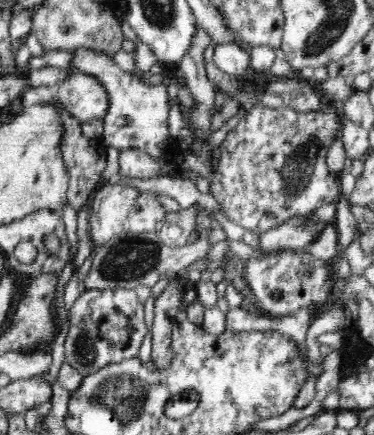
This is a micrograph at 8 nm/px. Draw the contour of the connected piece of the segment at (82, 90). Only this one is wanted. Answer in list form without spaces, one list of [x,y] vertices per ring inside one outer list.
[[[70,69],[57,84],[58,103],[81,123],[105,117],[109,100],[95,77]]]

